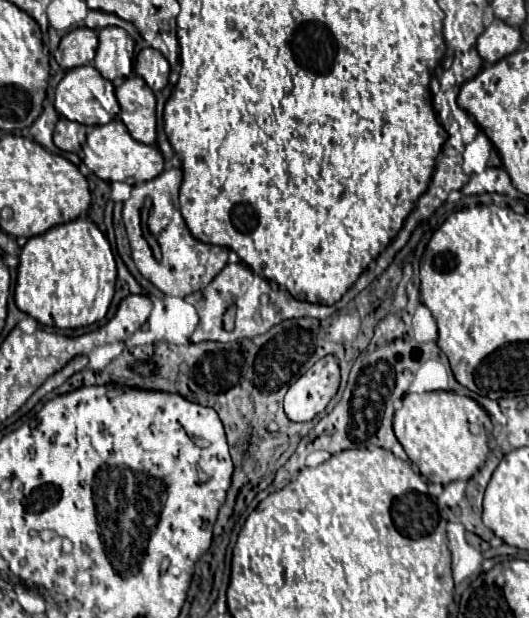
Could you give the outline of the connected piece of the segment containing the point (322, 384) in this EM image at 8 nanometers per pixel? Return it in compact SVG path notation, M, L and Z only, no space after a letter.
M325 356L313 364L285 396L285 414L291 422L309 422L325 410L339 388L339 364L335 356Z

